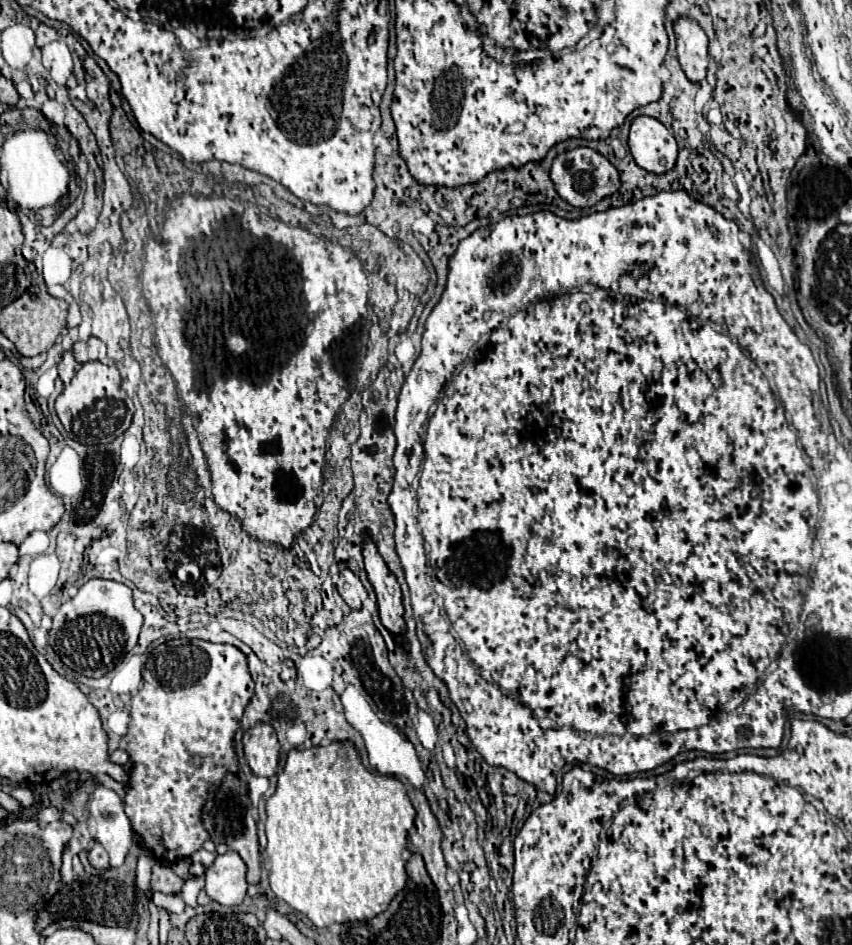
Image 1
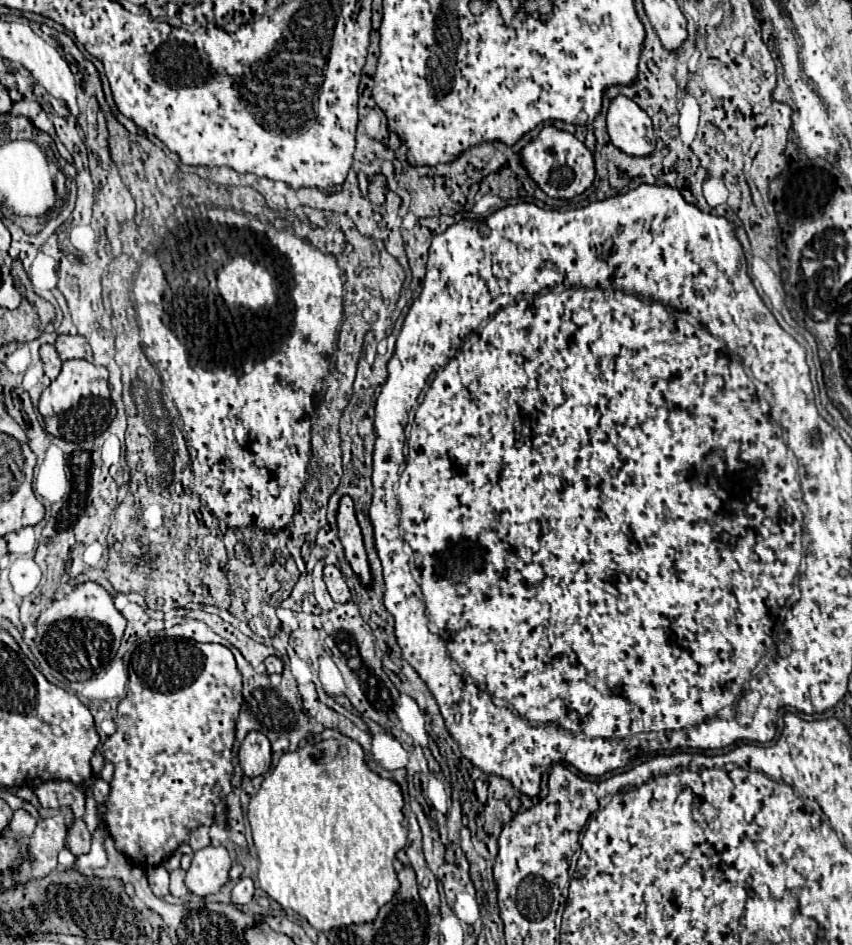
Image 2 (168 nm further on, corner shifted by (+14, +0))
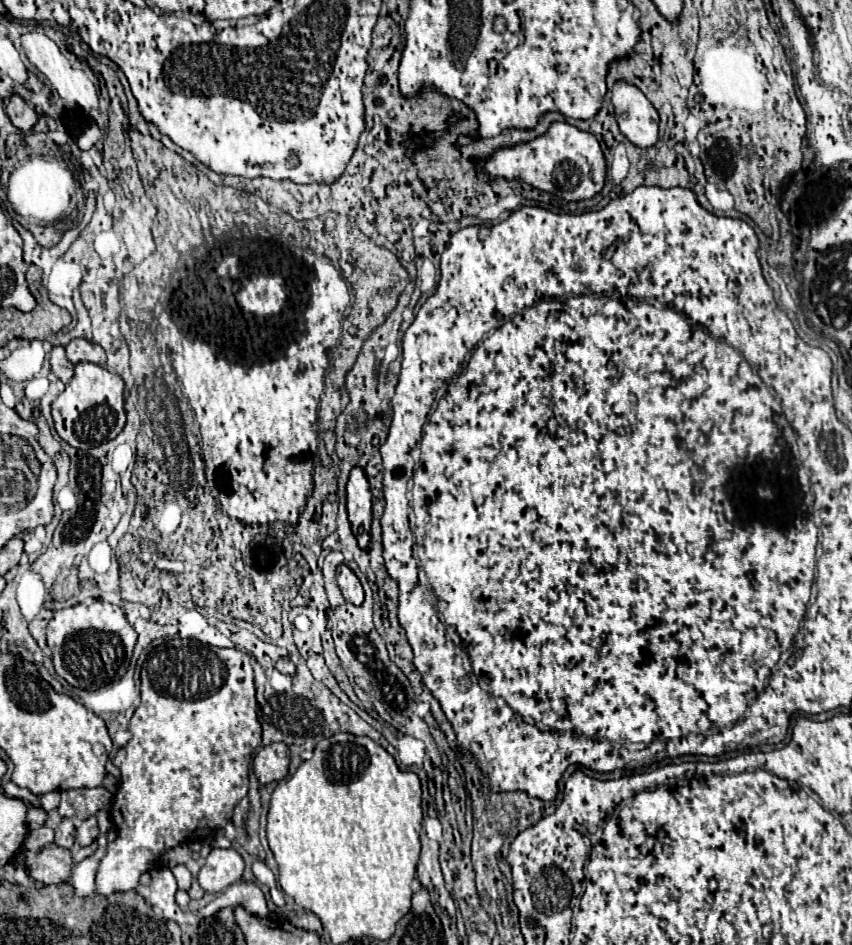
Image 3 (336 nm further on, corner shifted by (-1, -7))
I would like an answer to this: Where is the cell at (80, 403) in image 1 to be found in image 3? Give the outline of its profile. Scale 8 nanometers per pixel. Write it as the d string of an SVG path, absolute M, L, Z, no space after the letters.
M76 364L74 378L66 384L66 390L52 402L52 418L58 436L74 448L88 450L116 438L126 424L124 410L124 380L96 364Z

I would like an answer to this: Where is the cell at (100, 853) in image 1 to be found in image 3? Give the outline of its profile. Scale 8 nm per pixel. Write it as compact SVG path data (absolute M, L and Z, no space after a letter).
M92 816L92 818L84 820L80 828L76 828L76 842L80 846L88 846L88 844L96 842L96 838L98 838L98 822Z

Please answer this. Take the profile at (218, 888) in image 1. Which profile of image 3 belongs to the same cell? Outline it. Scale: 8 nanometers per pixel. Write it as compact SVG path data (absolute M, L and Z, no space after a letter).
M214 848L198 874L198 884L210 894L220 894L230 884L238 882L242 878L242 872L244 860L234 848Z

